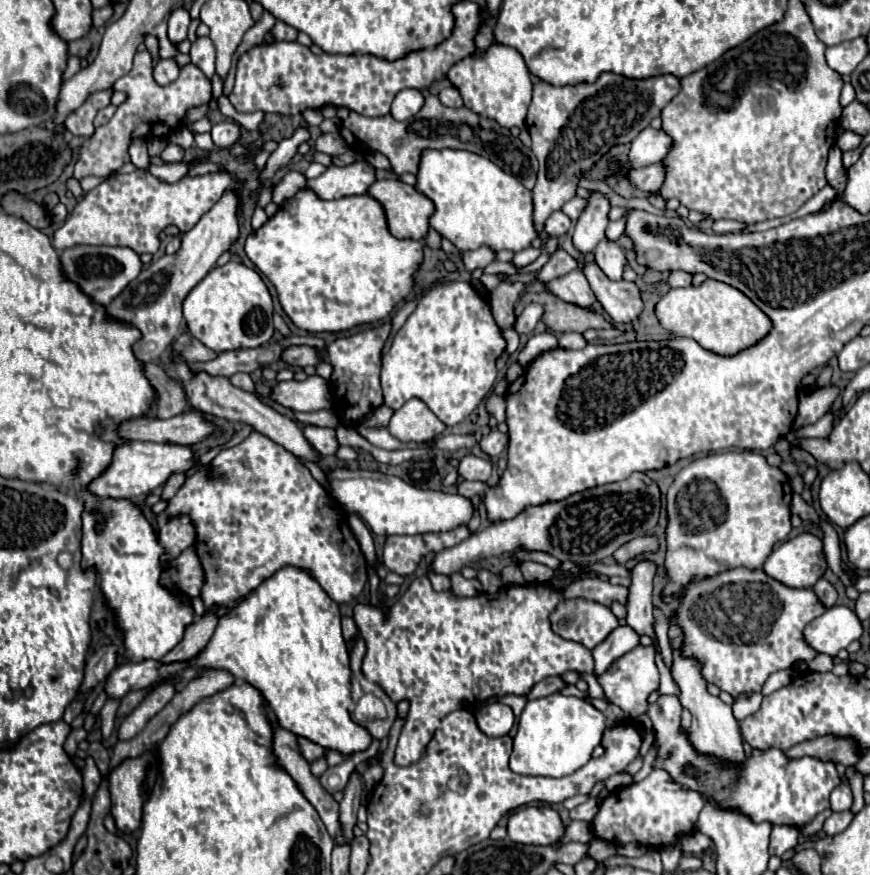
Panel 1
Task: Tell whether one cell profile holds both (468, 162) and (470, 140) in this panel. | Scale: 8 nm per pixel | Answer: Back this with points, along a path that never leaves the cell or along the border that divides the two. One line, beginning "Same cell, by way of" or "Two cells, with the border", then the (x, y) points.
Two cells, with the border (430, 148), (439, 150), (452, 148), (471, 151), (486, 157), (486, 159), (490, 159), (492, 163), (498, 165), (507, 173)

